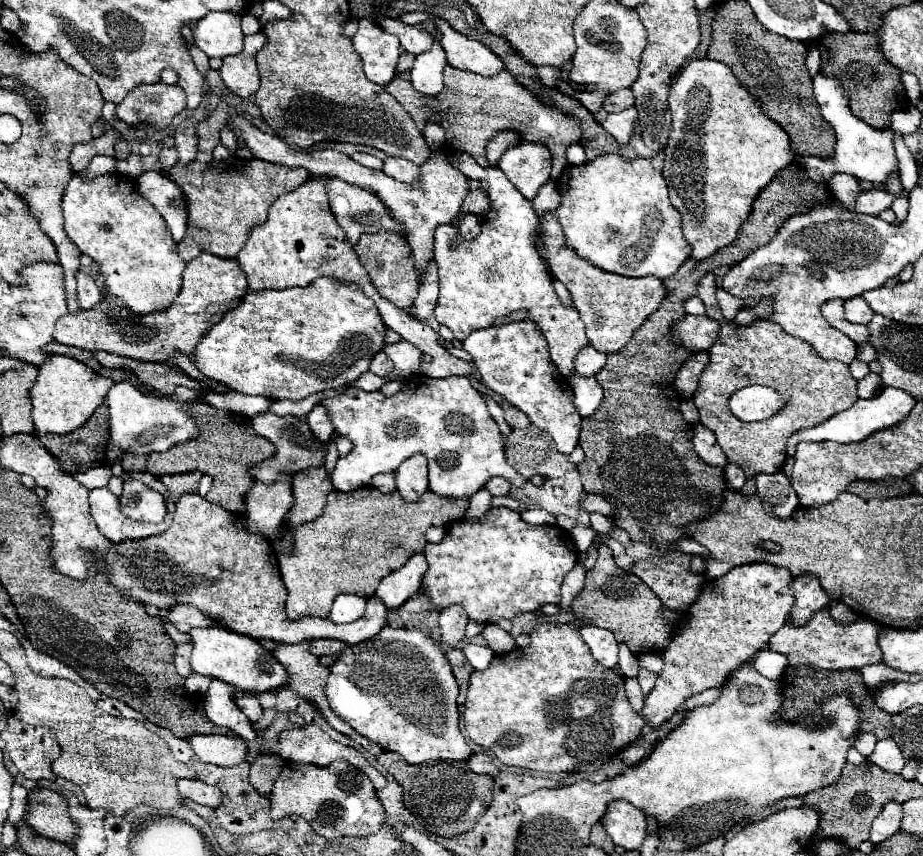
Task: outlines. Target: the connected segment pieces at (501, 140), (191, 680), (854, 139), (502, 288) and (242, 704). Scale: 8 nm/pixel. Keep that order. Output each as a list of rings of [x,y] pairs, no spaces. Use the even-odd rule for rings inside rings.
[[[501,131],[497,133],[489,143],[487,143],[487,161],[491,165],[497,165],[497,159],[515,143],[521,141],[521,135],[517,135],[517,131]]]
[[[189,675],[187,679],[185,679],[185,689],[189,691],[189,693],[205,693],[205,687],[209,687],[209,683],[211,683],[213,679],[205,679],[203,675],[199,677],[199,675]]]
[[[817,75],[813,79],[813,91],[815,101],[821,109],[823,119],[835,129],[835,149],[829,157],[815,157],[807,155],[807,175],[817,183],[827,183],[829,177],[837,173],[847,173],[858,178],[858,180],[870,181],[874,184],[884,184],[892,172],[899,174],[897,157],[893,149],[893,133],[889,129],[873,129],[865,121],[857,119],[849,111],[849,99],[845,99],[845,91],[837,87],[837,79],[823,79],[823,75]]]
[[[505,175],[489,179],[487,191],[491,211],[483,217],[481,235],[473,241],[459,239],[459,247],[451,249],[451,239],[459,237],[453,225],[441,225],[435,231],[434,258],[439,265],[439,299],[435,319],[453,331],[454,338],[464,341],[475,329],[487,329],[499,317],[509,317],[515,311],[527,311],[531,319],[549,341],[551,361],[559,373],[567,377],[573,369],[577,351],[589,345],[585,325],[573,307],[559,301],[547,263],[539,257],[535,247],[535,229],[539,215],[533,203],[525,199]]]
[[[233,695],[233,701],[237,703],[237,707],[239,707],[253,723],[263,717],[263,709],[261,709],[261,705],[259,705],[259,701],[257,701],[255,695]]]

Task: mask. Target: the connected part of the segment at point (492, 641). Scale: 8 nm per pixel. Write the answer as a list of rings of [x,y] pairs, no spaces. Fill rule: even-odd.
[[[483,625],[483,631],[481,631],[481,637],[487,641],[487,645],[495,651],[495,653],[509,653],[515,649],[515,639],[499,629],[497,625]]]

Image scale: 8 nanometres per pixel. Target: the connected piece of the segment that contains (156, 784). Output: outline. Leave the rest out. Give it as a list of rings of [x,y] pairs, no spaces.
[[[11,637],[7,645],[1,645],[1,657],[9,663],[9,667],[15,673],[15,691],[19,693],[19,717],[23,723],[29,725],[45,725],[53,731],[59,747],[61,747],[61,757],[51,765],[53,773],[59,777],[65,777],[73,783],[77,783],[87,799],[89,807],[107,807],[113,815],[125,815],[129,809],[137,805],[149,805],[155,809],[177,809],[183,799],[179,799],[179,791],[175,783],[181,777],[187,779],[197,779],[197,775],[181,761],[177,761],[167,743],[157,735],[151,733],[149,729],[143,727],[143,723],[135,719],[121,719],[121,717],[111,717],[103,713],[91,697],[85,693],[83,687],[75,685],[73,681],[67,679],[49,679],[35,675],[29,665],[25,665],[19,657],[15,657],[15,651],[23,651],[21,643],[17,637]]]

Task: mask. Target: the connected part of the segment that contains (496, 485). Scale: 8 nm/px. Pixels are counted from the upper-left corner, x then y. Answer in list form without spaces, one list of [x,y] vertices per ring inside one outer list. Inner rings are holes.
[[[493,477],[493,479],[489,479],[487,481],[487,485],[485,485],[487,489],[489,489],[489,493],[491,495],[507,495],[509,493],[509,481],[507,479],[503,479],[503,477]]]

